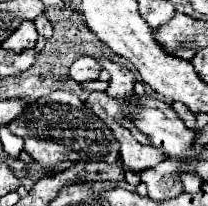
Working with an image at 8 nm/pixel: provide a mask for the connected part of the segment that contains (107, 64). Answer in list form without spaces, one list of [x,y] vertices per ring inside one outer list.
[[[98,60],[98,64],[110,72],[110,86],[106,90],[106,94],[110,98],[124,98],[134,92],[136,76],[132,70],[128,70],[126,66],[120,66],[116,62],[110,62],[110,60]]]

